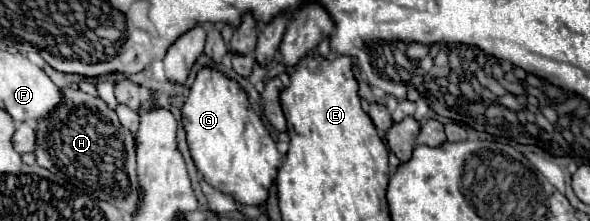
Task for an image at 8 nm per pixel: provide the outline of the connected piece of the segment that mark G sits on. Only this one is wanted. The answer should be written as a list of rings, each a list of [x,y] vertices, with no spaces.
[[[201,67],[189,89],[189,97],[183,103],[181,123],[187,133],[187,145],[189,145],[193,163],[203,173],[203,179],[209,185],[233,195],[235,201],[243,205],[251,205],[251,203],[259,205],[267,201],[267,189],[277,175],[277,161],[281,159],[281,153],[277,151],[275,141],[265,129],[261,117],[253,111],[247,93],[239,87],[235,79],[227,77],[223,71],[215,67]]]

